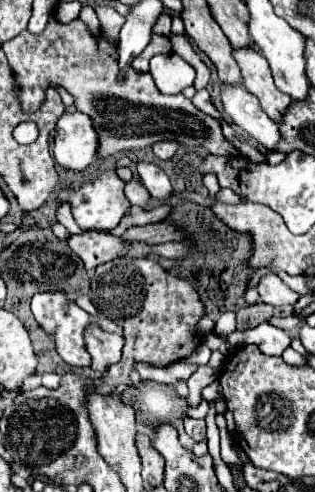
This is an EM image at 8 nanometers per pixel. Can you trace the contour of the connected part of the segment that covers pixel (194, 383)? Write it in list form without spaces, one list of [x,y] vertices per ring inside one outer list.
[[[201,366],[189,380],[187,380],[187,386],[189,386],[189,396],[187,400],[193,400],[191,406],[197,406],[203,398],[201,398],[201,390],[205,386],[209,386],[213,380],[217,378],[217,370],[209,368],[209,366]]]

